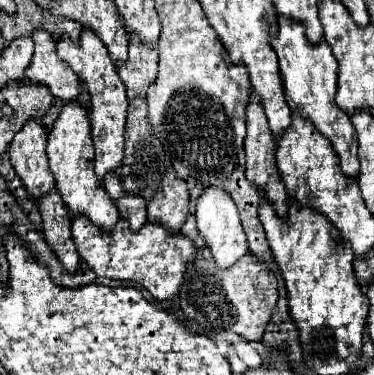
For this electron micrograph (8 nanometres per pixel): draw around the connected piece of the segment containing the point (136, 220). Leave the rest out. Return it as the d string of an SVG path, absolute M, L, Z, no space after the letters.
M124 190L120 192L120 198L116 200L118 212L122 218L130 220L132 230L140 230L146 224L146 206L148 202L142 196L128 196Z

